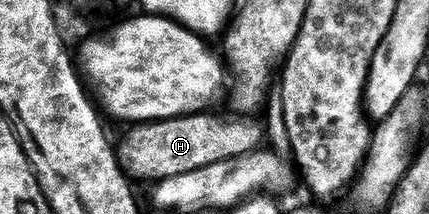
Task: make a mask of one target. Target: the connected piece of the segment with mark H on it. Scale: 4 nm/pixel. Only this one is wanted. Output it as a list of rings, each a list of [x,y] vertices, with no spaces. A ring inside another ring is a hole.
[[[211,114],[174,116],[171,120],[138,122],[119,144],[116,144],[118,165],[131,181],[157,182],[176,178],[180,174],[192,174],[204,166],[212,166],[225,160],[239,160],[250,152],[259,151],[264,144],[263,125],[254,118],[216,120]]]

